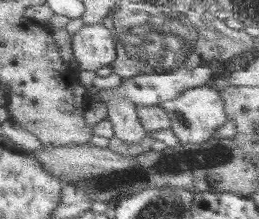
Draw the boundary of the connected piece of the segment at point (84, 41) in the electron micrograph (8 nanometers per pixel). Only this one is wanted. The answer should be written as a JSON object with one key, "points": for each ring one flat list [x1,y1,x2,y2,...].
{"points":[[104,23,85,25,72,35,74,55,80,69,96,72,101,67,111,67,118,58,116,38,113,31]]}

